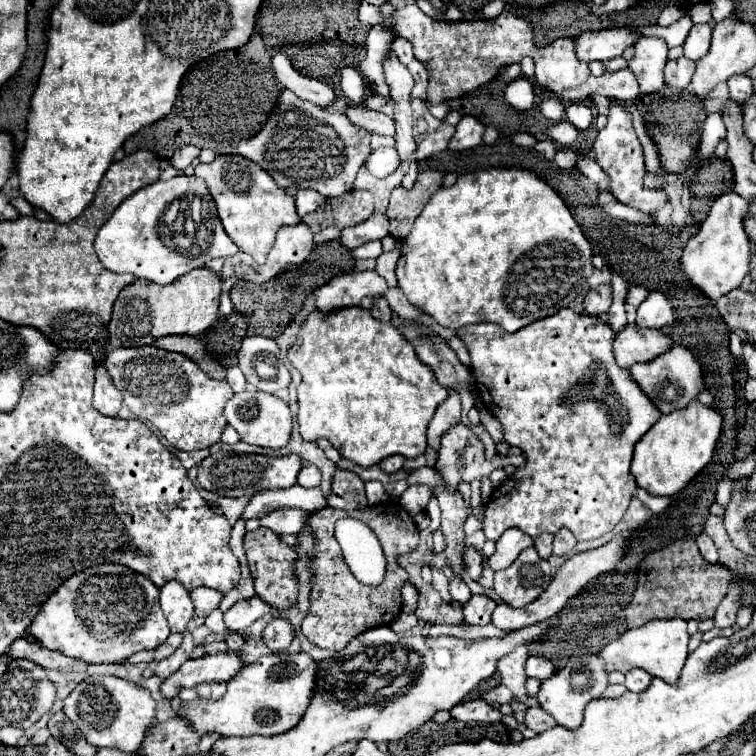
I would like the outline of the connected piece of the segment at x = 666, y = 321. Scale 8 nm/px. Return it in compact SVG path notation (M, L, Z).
M649 292L649 296L637 308L635 324L639 328L657 328L663 330L673 324L673 310L669 300L661 292Z

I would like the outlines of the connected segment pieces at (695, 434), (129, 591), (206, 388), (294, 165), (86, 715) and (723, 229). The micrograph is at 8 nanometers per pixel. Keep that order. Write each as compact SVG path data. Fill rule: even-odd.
M691 400L685 408L663 414L635 444L631 474L637 486L653 496L673 496L683 490L685 484L709 464L717 446L721 422L721 414L699 400Z
M101 564L63 582L53 598L41 606L31 634L49 650L87 664L103 664L157 648L167 640L169 624L159 608L159 588L149 578L119 564Z
M115 348L107 356L107 370L121 390L129 410L145 422L151 422L171 446L185 452L209 448L219 442L225 428L223 408L233 396L225 380L211 380L193 360L177 352L143 348Z
M285 88L263 128L255 136L243 140L235 152L257 162L281 188L313 188L331 198L353 188L355 174L371 152L369 136L371 132L355 126L345 114L301 100ZM315 130L323 132L315 134Z
M93 674L77 684L77 688L65 698L63 712L77 722L89 744L97 748L109 746L123 752L135 752L143 742L147 728L155 722L155 700L151 692L139 684L117 676Z
M727 192L715 200L707 218L699 226L699 232L689 238L681 262L695 286L703 290L711 300L719 300L729 290L739 288L741 280L749 272L751 262L751 244L745 232L745 218L749 216L749 202L741 198L737 192Z

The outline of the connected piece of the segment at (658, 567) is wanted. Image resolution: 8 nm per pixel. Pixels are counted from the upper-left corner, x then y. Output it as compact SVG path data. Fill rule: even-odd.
M679 540L659 552L651 552L639 566L637 590L625 610L627 628L639 628L653 618L709 620L725 596L733 572L721 564L709 564L701 558L695 540Z

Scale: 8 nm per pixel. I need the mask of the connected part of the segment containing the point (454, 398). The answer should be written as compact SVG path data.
M451 390L449 398L437 406L435 416L429 424L427 440L435 450L439 450L439 440L441 440L443 432L447 432L451 426L459 424L459 418L461 418L461 400L459 400L459 394L455 390Z

